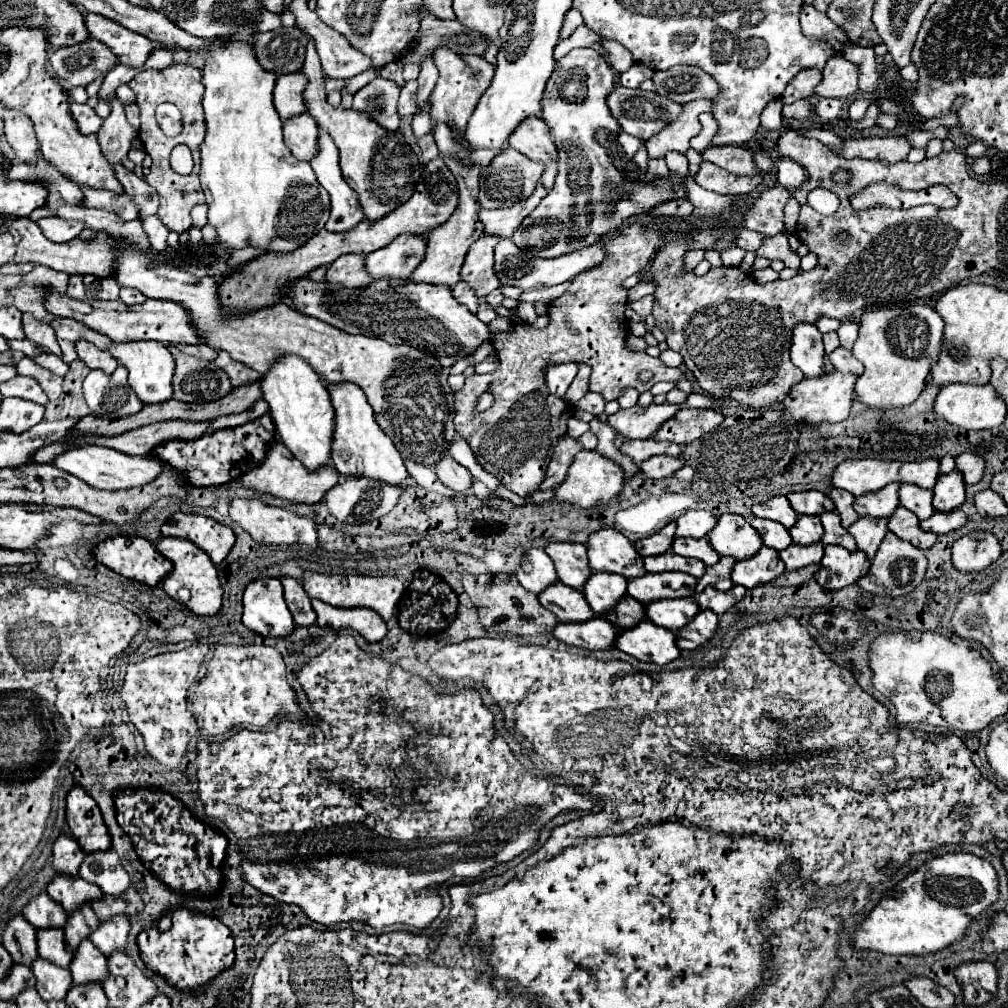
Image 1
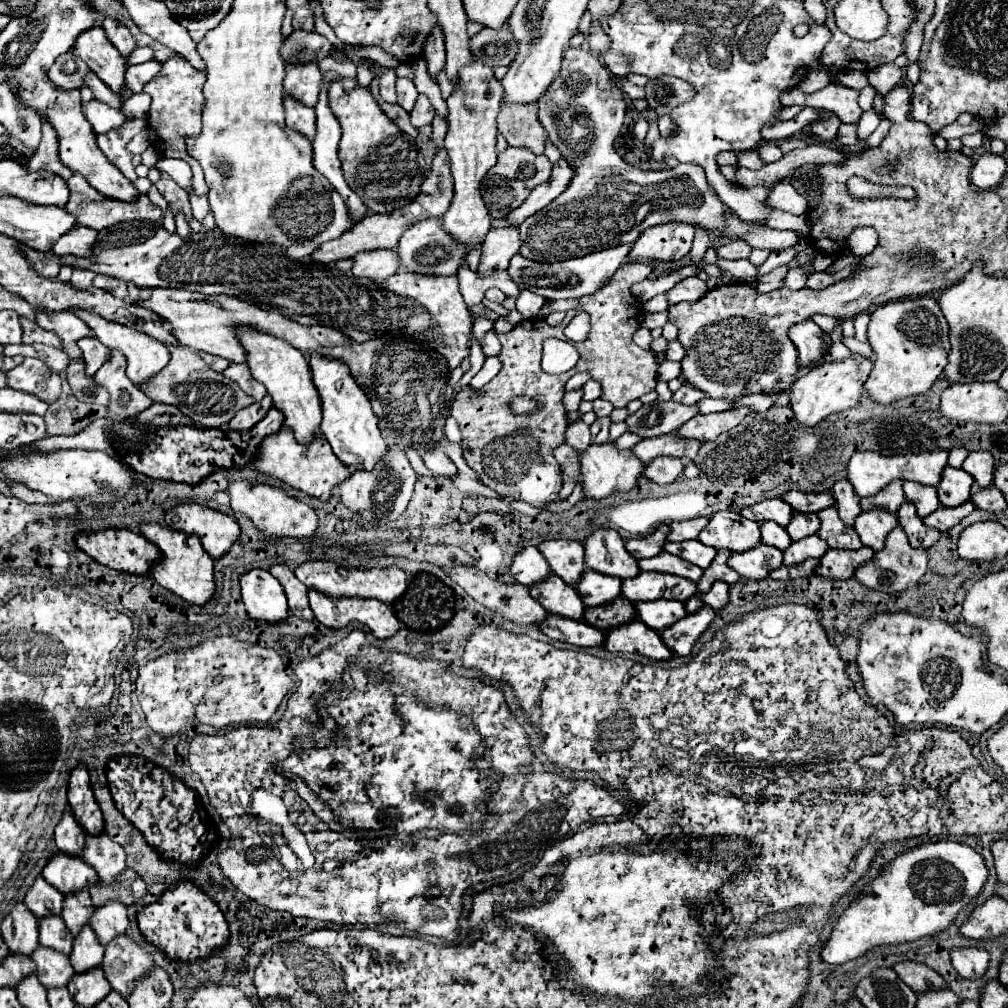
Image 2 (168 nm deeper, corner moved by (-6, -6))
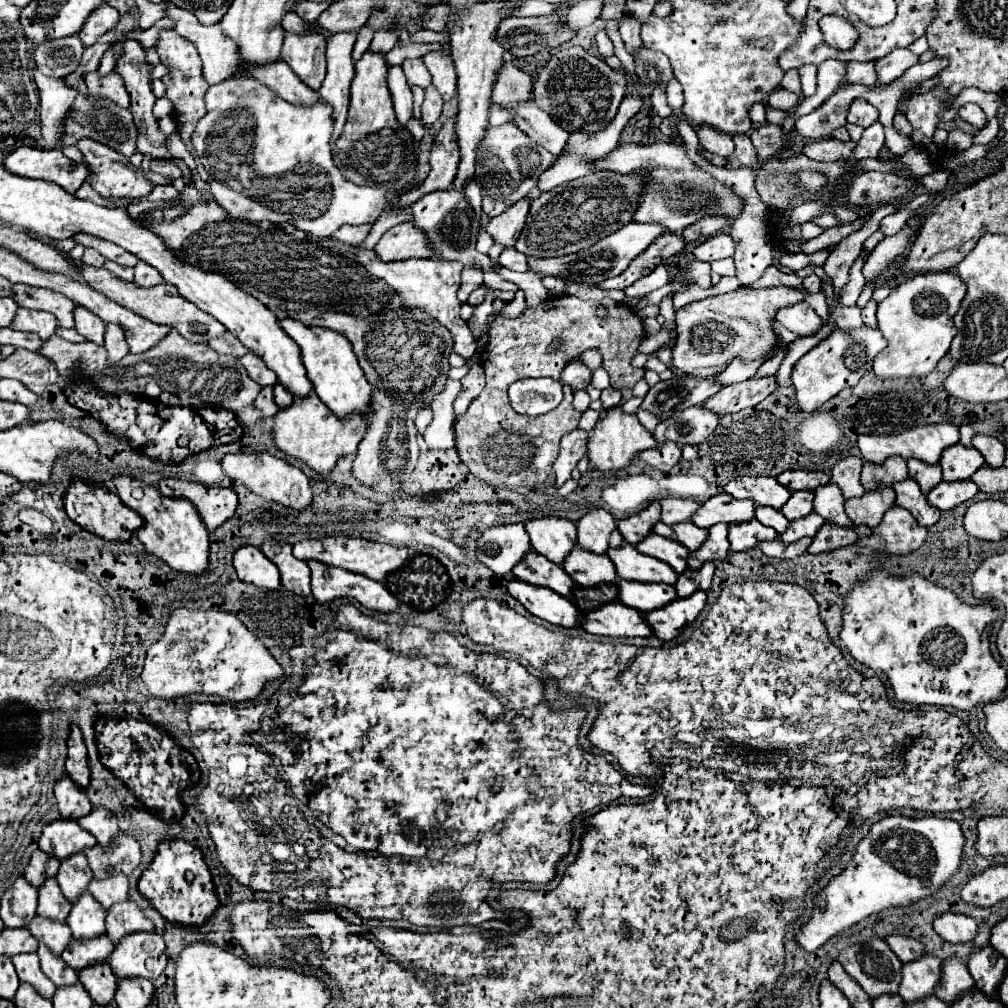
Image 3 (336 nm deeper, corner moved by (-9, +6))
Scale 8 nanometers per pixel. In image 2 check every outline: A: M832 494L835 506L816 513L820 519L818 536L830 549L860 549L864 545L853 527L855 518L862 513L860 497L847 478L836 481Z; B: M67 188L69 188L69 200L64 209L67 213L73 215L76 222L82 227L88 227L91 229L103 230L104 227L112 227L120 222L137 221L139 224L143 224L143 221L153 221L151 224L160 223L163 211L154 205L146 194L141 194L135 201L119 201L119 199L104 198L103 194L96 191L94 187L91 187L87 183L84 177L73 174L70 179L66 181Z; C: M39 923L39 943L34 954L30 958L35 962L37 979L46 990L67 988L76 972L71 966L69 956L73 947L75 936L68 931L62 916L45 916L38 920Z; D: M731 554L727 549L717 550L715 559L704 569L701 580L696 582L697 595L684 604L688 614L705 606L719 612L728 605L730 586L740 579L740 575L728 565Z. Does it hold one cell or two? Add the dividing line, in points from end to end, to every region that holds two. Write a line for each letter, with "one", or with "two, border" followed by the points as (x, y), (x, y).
A: two, border (834, 506), (840, 519), (845, 524), (852, 526)
B: one
C: two, border (40, 946), (53, 948), (68, 956)
D: two, border (729, 586), (723, 580), (716, 580), (706, 592), (698, 593)

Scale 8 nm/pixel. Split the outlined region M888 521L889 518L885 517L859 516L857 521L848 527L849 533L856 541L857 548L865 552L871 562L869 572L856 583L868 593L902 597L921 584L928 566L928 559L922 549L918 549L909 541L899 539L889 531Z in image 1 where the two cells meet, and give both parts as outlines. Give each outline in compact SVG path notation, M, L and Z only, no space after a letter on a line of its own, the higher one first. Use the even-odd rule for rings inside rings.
M859 516L853 525L848 527L849 533L856 541L857 548L867 554L869 560L873 560L879 550L888 528L889 518Z
M891 531L886 533L877 554L870 562L869 572L857 580L857 585L868 593L890 597L902 597L911 593L923 581L928 566L927 556L922 549L899 539Z

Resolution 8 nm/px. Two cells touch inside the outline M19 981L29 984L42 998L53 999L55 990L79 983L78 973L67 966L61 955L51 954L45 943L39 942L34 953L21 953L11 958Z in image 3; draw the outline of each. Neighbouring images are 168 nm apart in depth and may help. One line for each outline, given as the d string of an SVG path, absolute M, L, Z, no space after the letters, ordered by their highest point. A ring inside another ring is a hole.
M39 942L35 952L40 961L40 965L46 978L55 983L55 986L74 986L79 983L78 973L72 967L67 966L61 955L51 954L50 948L45 943Z
M21 953L11 958L18 974L19 981L29 984L38 991L42 998L53 999L57 987L54 982L44 975L39 957L34 953Z

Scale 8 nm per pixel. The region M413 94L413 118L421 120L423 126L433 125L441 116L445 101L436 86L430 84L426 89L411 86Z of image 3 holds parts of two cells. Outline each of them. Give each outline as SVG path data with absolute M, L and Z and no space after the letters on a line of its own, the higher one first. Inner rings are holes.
M430 84L425 89L425 99L421 106L421 123L423 126L433 125L441 116L445 101L436 86Z
M411 86L413 94L413 118L421 120L421 106L425 99L425 90L421 87Z

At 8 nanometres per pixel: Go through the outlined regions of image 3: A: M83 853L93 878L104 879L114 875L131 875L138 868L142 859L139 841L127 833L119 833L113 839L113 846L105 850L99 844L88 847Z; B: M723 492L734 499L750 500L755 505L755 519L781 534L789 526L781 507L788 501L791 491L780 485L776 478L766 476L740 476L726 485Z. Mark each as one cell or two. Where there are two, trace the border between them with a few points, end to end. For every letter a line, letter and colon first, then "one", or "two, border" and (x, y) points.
A: one
B: two, border (755, 506), (767, 505), (780, 510)

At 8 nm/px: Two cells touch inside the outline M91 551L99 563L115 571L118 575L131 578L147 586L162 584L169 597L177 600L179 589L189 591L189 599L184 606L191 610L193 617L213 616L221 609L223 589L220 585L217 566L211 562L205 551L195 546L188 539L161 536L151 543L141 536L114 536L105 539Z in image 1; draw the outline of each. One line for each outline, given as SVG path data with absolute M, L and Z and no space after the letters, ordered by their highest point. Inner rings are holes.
M141 536L110 537L92 550L93 557L108 569L151 588L160 584L172 568L154 544Z
M161 536L160 539L156 539L154 546L161 553L161 556L172 564L170 573L165 574L160 582L167 595L177 600L179 589L184 587L189 591L189 599L185 601L184 606L191 610L193 617L196 618L196 615L198 615L197 618L215 615L222 608L223 589L220 585L218 568L211 562L209 555L196 547L192 541L178 537Z

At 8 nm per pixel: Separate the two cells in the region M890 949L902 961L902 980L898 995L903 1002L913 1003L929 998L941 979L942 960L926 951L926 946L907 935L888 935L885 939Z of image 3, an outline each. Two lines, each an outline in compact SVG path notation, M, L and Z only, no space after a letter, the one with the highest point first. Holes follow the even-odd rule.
M888 935L883 940L903 964L914 962L915 959L922 958L922 955L927 953L926 946L923 946L918 940L907 937L907 935Z
M928 952L914 962L904 963L897 993L903 1002L918 1002L932 996L941 979L941 966L942 960Z

